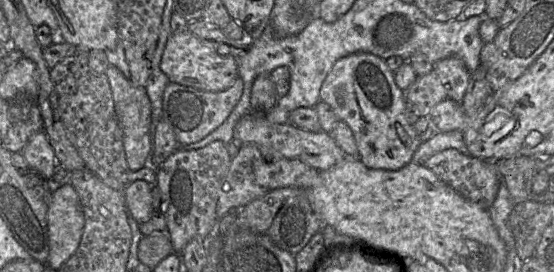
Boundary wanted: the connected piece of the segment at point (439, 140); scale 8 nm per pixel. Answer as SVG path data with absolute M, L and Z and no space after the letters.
M453 130L439 132L427 141L421 142L411 162L417 165L424 165L431 156L450 148L456 149L462 154L469 155L463 134L458 130Z

